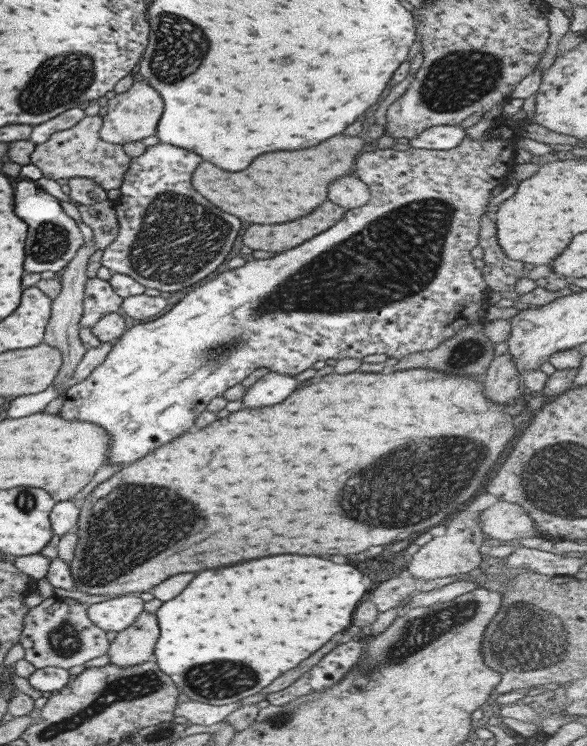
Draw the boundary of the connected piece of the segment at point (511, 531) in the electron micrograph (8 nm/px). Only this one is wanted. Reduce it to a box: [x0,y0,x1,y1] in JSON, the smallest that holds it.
[478,502,543,541]

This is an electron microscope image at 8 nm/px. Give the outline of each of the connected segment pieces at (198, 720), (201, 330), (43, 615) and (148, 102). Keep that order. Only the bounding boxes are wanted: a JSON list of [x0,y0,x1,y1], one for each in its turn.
[[173,700,241,726],[56,133,515,465],[18,593,110,669],[98,80,163,145]]

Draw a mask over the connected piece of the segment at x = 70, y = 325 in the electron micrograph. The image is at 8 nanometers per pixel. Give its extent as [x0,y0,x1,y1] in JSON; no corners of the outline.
[42,240,95,390]

